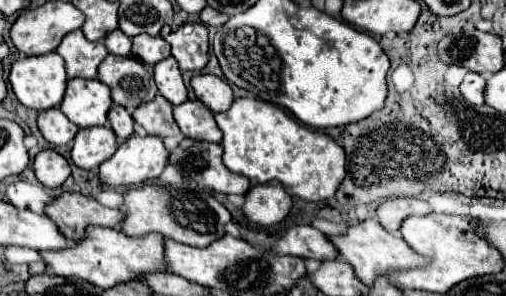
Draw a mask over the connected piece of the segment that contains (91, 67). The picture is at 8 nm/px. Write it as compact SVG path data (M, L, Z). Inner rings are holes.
M81 30L69 32L55 50L65 60L67 78L97 78L97 68L107 56L103 42L89 42Z

